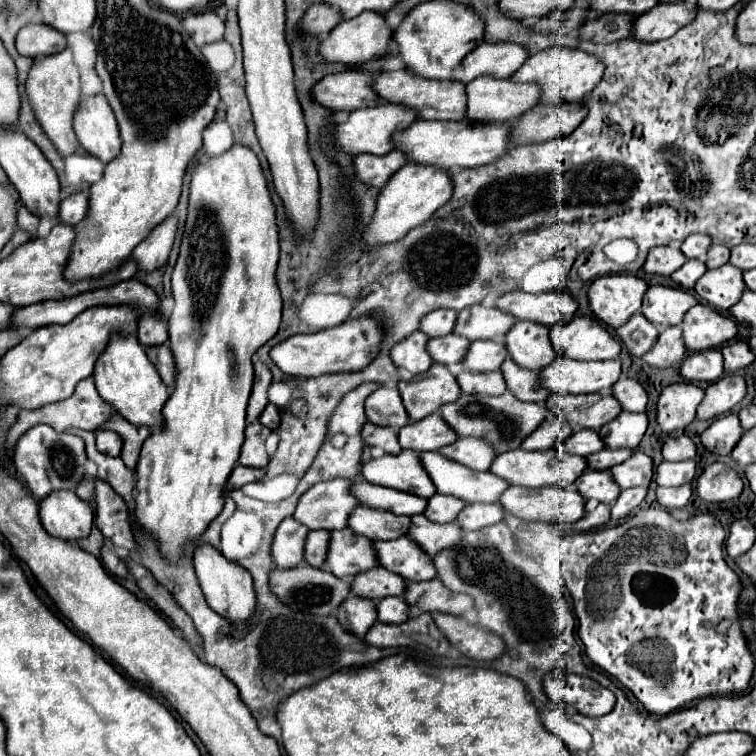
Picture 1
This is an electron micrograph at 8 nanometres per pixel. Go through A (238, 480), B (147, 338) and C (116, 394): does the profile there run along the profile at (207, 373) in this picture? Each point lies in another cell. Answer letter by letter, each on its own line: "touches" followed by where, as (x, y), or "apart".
A: touches (228, 477)
B: touches (167, 330)
C: touches (162, 415)

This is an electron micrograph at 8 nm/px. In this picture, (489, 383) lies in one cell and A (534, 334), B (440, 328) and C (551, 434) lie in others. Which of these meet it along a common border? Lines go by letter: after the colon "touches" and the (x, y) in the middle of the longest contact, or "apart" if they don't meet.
A: apart
B: apart
C: apart

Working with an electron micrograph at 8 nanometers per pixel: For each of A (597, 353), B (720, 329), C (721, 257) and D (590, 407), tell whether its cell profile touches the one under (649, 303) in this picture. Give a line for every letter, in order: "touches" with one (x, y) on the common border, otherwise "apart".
A: apart
B: touches (686, 313)
C: apart
D: apart

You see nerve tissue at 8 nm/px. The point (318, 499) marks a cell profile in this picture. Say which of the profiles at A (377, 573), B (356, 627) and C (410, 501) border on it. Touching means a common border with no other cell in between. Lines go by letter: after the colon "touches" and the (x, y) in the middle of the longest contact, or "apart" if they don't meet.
A: apart
B: apart
C: touches (352, 493)

